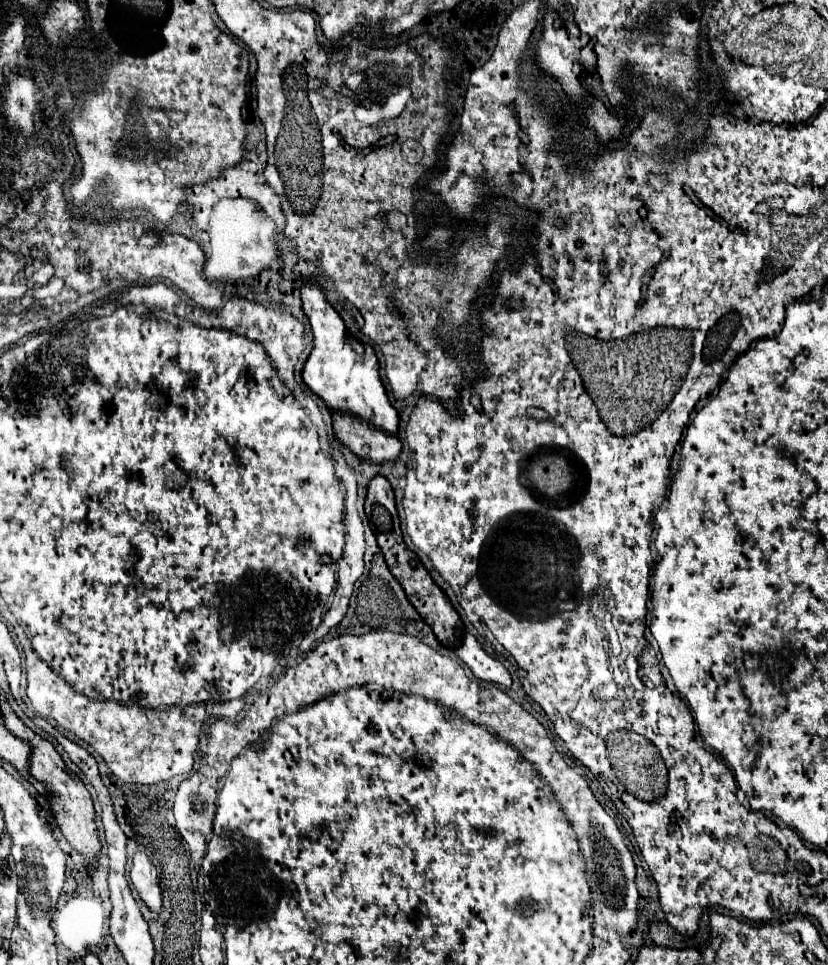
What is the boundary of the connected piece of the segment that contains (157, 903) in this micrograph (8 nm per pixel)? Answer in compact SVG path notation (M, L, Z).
M138 852L134 856L132 868L130 868L130 878L132 878L132 884L134 884L140 900L152 912L160 912L162 910L162 896L160 896L160 886L158 886L158 872L146 854Z

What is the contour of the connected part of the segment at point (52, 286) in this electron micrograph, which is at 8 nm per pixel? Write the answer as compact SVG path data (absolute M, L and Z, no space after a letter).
M52 276L48 284L44 284L44 286L36 284L26 294L34 294L36 298L42 298L44 300L44 298L54 298L60 292L60 288L62 288L62 282L60 280L54 280L54 276Z

